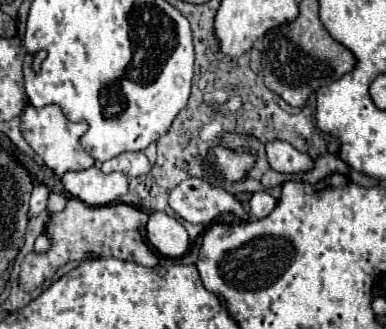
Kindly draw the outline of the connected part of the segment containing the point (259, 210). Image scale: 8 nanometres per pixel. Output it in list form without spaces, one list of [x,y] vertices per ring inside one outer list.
[[[256,192],[248,204],[250,204],[250,214],[254,218],[266,218],[274,210],[276,200],[268,192]]]

